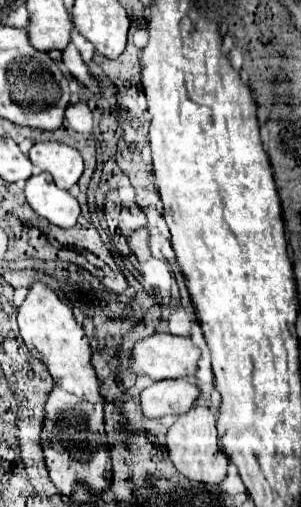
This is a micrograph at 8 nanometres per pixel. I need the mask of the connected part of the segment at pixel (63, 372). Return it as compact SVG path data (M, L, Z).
M36 282L18 308L18 326L30 354L46 364L54 380L54 388L44 406L44 422L40 434L42 448L52 448L52 444L58 444L56 448L64 448L64 452L90 450L92 446L102 446L102 450L108 450L100 380L90 362L92 350L88 338L82 326L74 320L72 308L66 306L56 292Z

